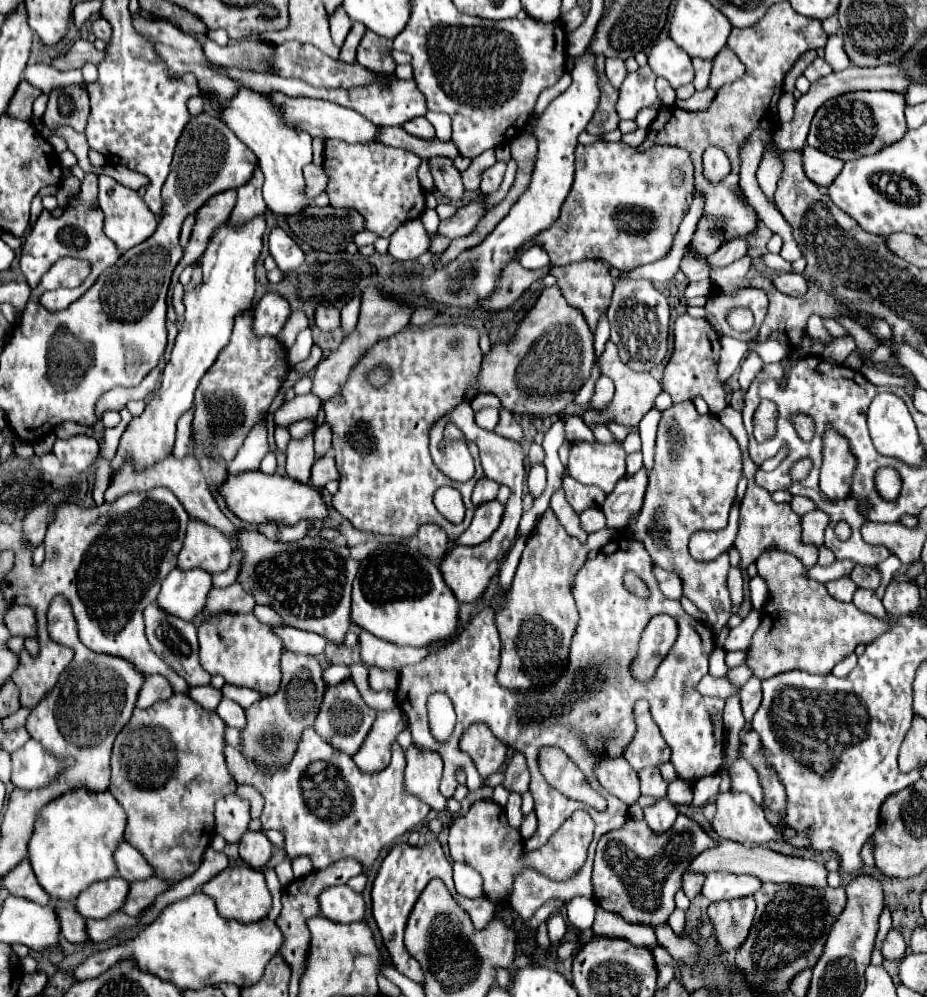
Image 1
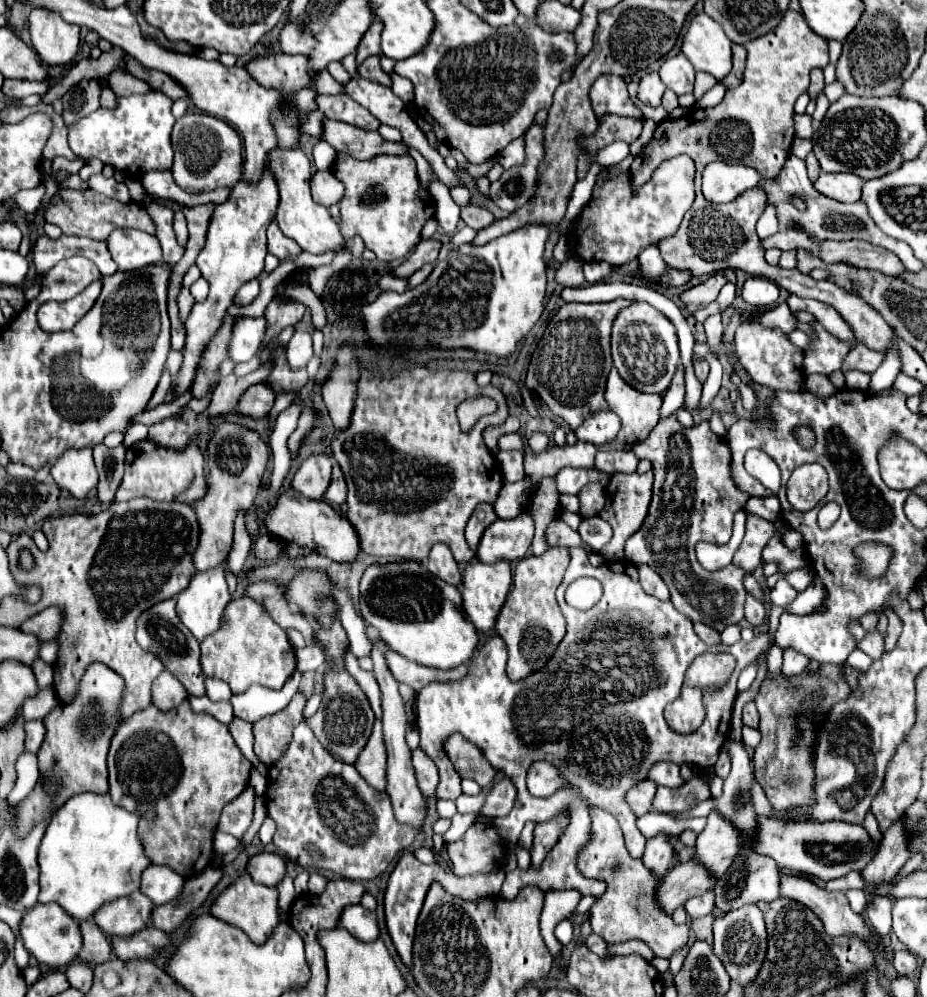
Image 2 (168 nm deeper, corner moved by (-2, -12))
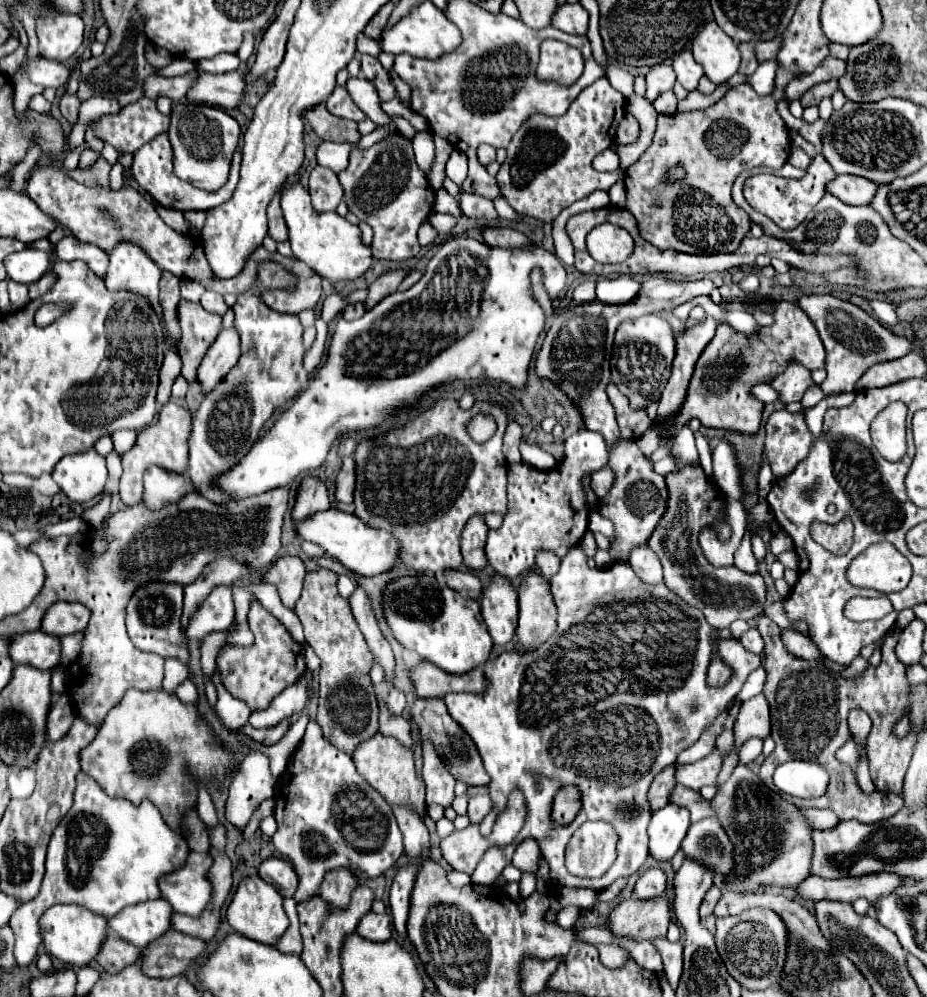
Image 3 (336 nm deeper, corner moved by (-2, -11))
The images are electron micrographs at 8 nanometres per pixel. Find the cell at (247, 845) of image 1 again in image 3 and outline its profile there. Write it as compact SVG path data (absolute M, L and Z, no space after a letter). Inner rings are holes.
M268 858L260 864L260 876L264 882L272 884L278 888L278 892L284 898L292 898L294 890L298 888L298 876L292 868L292 864L284 858Z

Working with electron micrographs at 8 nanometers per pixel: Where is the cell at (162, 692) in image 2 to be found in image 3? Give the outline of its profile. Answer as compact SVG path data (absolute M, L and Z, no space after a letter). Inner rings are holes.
M166 658L164 662L164 670L166 670L166 676L164 676L164 684L162 688L168 690L168 692L174 692L176 686L188 678L188 666L184 662L178 662L178 658Z

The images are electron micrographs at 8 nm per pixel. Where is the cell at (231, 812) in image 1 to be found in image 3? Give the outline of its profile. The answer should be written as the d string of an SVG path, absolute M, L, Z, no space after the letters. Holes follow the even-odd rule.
M262 752L246 756L230 784L226 820L234 826L246 826L260 802L274 796L274 784L268 756Z

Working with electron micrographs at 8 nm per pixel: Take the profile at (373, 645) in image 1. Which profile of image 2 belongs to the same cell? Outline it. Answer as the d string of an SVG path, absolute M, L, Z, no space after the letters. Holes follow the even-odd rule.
M386 651L386 663L388 663L394 679L410 685L414 691L422 689L430 681L458 681L468 671L466 663L462 667L454 667L450 671L438 671L438 669L432 669L432 667L422 667L418 663L412 663L412 661L404 659L402 655L398 655L394 651Z

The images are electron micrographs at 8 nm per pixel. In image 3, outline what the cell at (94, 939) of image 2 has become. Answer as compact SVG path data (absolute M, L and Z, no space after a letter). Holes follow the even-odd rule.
M108 936L108 940L102 946L102 952L98 954L96 962L110 974L118 974L130 964L136 964L140 960L142 950L132 946L130 942L124 942L116 936Z

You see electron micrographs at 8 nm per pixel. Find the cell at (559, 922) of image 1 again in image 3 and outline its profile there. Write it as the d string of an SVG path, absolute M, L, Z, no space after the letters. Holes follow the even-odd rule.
M566 906L566 908L562 908L562 910L558 912L558 926L562 926L562 928L572 928L574 922L576 922L576 918L578 918L578 914L580 914L580 910L578 910L576 906Z

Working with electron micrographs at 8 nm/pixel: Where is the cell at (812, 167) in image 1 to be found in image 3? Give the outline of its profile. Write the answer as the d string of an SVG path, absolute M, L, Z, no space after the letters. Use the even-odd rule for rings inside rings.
M844 174L844 176L838 176L836 180L828 182L826 188L838 196L844 204L850 204L850 206L866 206L872 202L876 190L878 190L878 184L876 182L870 182L868 178L862 178L862 176L850 176L850 174Z

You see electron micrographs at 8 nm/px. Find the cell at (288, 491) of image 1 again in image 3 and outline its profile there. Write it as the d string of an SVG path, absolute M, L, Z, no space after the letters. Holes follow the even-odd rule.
M338 508L318 512L304 522L298 522L296 532L300 538L322 546L328 556L336 558L348 570L352 570L360 576L378 576L382 572L390 572L396 568L396 564L400 560L400 544L398 544L398 540L394 540L394 536L390 532L370 528L358 516L340 512Z

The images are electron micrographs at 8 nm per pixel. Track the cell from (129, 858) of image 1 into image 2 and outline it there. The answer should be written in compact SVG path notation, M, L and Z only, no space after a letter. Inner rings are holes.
M164 865L146 867L140 879L140 891L146 893L154 905L164 905L176 899L182 885L184 885L184 877Z

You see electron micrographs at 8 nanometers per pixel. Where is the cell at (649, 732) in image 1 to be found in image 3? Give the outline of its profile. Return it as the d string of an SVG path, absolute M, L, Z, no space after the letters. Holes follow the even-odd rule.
M712 750L706 758L698 760L696 764L678 766L678 770L676 770L678 784L682 784L686 788L692 788L692 790L700 790L702 786L716 786L718 774L720 774L722 764L724 764L728 754L730 752Z

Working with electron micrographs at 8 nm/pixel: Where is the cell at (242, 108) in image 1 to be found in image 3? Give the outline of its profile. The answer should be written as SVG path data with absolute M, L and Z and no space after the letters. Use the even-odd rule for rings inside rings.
M292 184L282 190L282 212L288 226L292 252L298 260L306 262L316 274L336 282L350 282L364 276L372 264L372 250L362 242L362 232L356 224L346 222L336 212L318 214L310 206L308 190L302 184Z

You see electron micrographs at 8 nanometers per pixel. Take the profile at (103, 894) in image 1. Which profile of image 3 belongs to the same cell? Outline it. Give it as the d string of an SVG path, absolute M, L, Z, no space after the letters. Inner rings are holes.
M164 898L144 902L144 904L134 904L124 908L120 914L110 918L110 928L126 942L146 948L150 942L166 934L172 924L170 916L174 914L174 908L170 902Z

